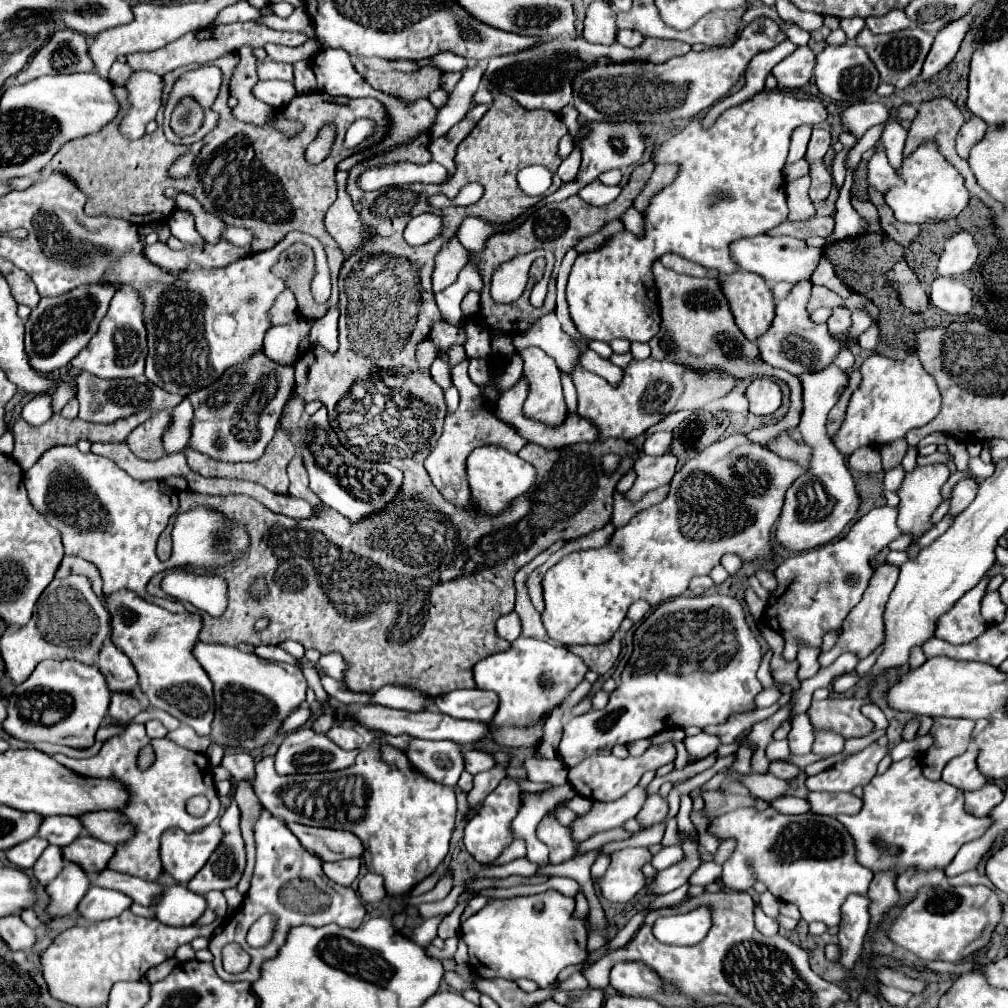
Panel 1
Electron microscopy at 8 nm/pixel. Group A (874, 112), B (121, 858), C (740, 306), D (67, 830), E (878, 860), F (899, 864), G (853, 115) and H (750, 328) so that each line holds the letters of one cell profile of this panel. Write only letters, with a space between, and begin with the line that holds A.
A G
B
C H
D
E F

